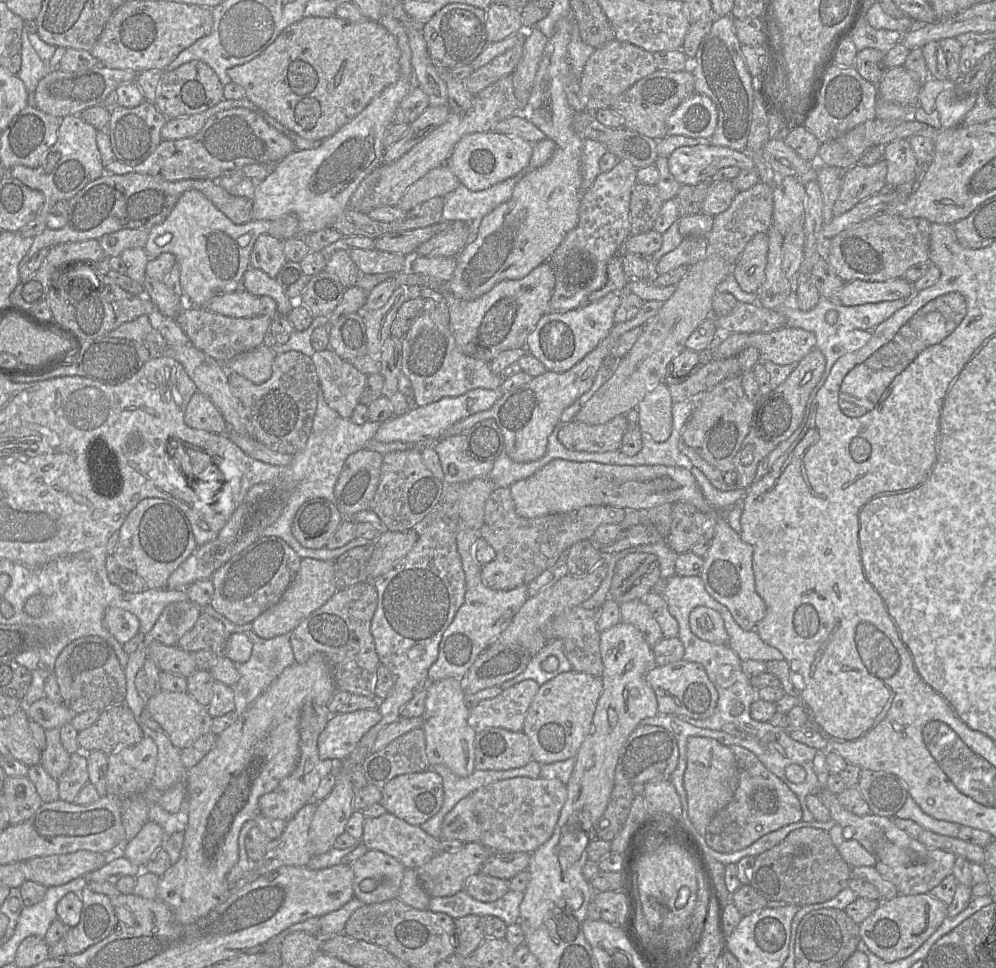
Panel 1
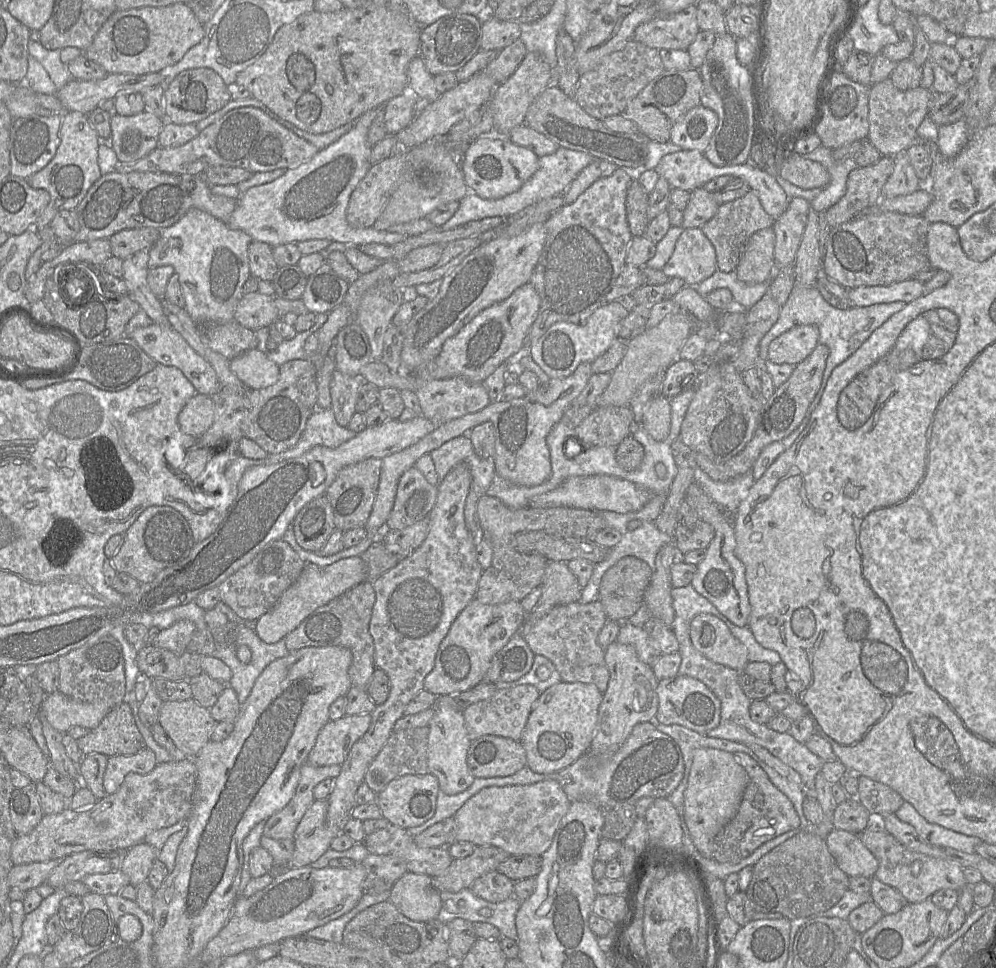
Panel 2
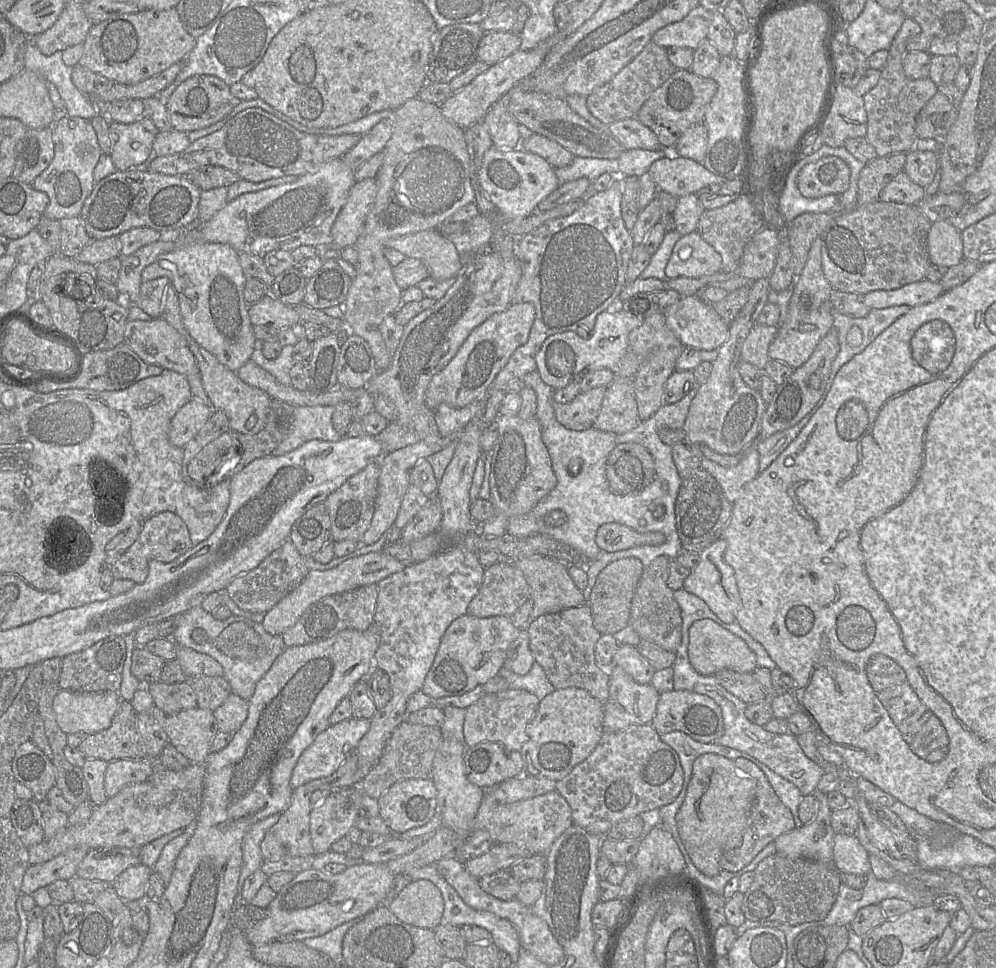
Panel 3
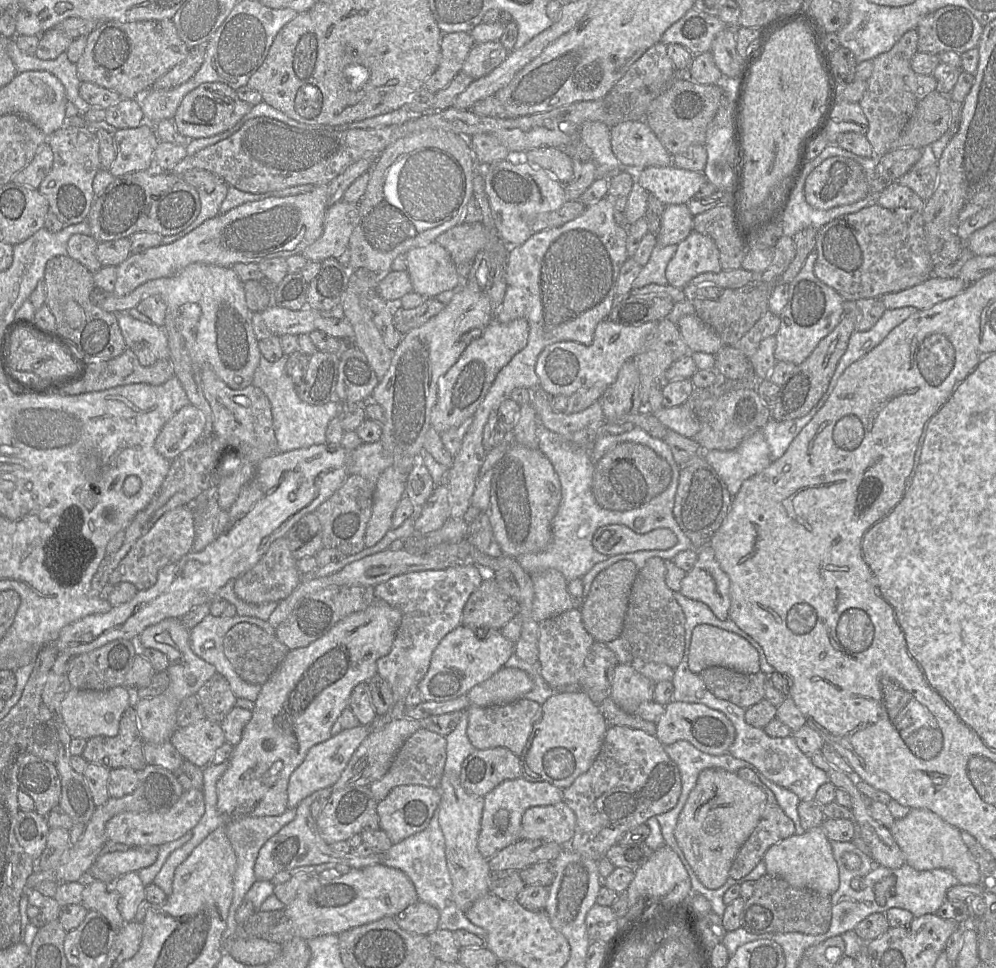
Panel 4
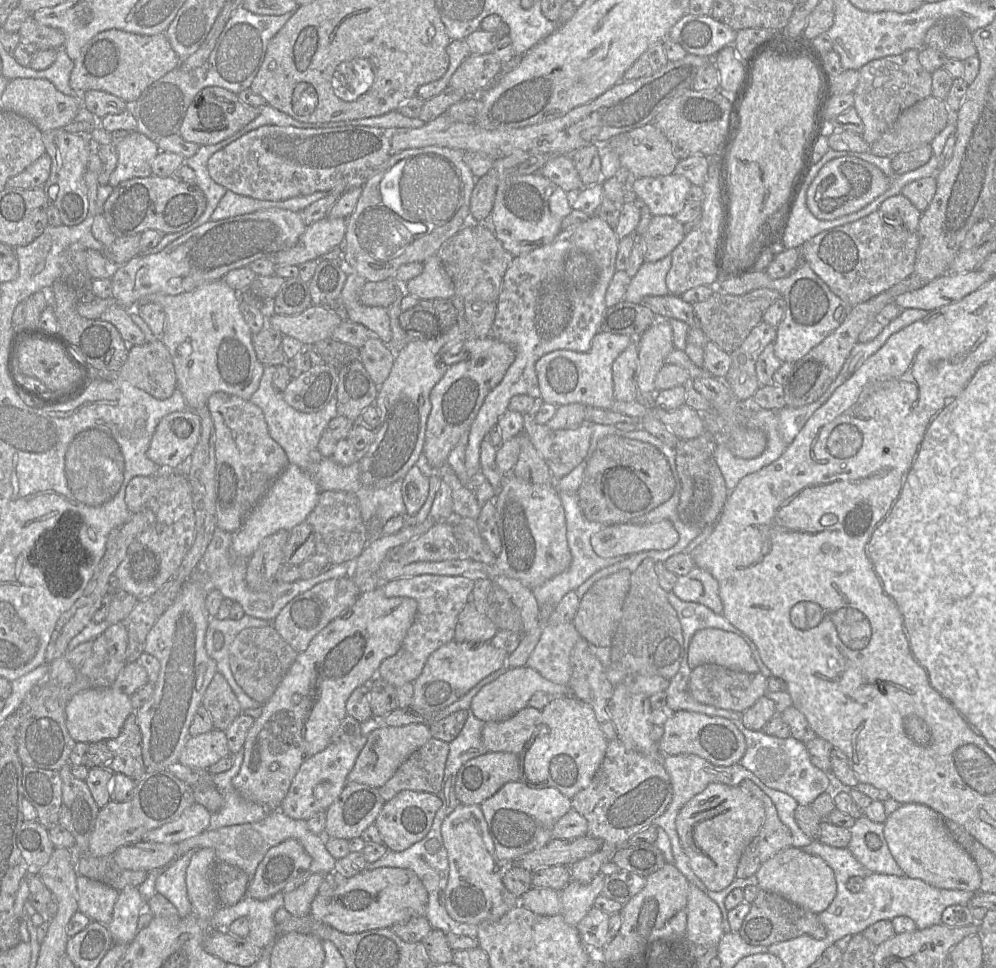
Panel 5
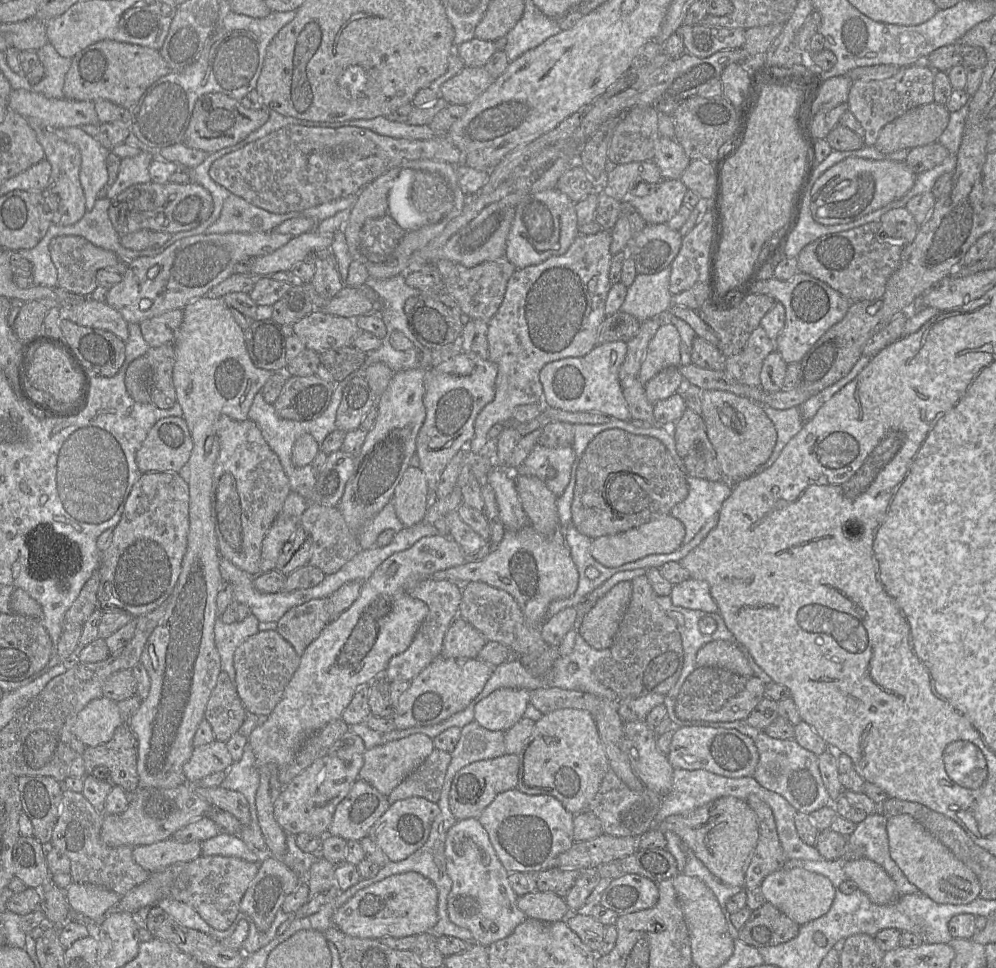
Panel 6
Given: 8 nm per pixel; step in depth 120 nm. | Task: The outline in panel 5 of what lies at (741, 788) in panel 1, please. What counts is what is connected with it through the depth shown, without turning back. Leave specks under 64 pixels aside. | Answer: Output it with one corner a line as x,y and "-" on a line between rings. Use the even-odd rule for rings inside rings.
745,779
740,787
758,798
765,810
765,820
756,837
744,850
735,877
745,879
756,874
760,866
778,852
792,846
792,835
789,828
778,817
776,807
755,783

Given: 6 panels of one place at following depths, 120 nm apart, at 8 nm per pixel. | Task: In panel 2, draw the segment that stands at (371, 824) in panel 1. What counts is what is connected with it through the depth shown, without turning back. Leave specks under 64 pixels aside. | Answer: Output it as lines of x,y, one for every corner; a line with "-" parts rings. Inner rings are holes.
389,825
386,828
366,835
363,844
369,854
400,858
406,863
408,872
424,874
431,878
441,875
453,861
447,847
421,848
417,846
414,837
408,830
394,825

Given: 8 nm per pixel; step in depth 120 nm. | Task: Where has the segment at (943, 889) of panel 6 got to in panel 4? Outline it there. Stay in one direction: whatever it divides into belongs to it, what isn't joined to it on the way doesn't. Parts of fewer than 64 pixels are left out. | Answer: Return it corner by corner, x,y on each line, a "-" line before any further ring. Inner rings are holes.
911,808
906,816
894,819
889,830
901,849
906,864
915,870
945,869
963,885
979,885
979,866
964,843
960,830
936,813
925,808

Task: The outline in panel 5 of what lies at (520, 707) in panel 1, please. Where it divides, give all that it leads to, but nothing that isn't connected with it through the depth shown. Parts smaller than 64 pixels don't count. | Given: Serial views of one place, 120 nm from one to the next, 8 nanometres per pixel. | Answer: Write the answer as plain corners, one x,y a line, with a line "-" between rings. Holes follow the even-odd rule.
531,706
518,711
503,721
486,722
482,741
490,752
508,752
519,755
540,721
541,712

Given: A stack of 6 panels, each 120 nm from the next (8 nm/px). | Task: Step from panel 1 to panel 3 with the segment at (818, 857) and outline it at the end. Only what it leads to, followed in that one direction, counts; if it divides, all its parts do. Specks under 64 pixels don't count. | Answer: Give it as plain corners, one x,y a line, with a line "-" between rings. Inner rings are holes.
778,853
764,858
754,870
754,880
744,893
742,912
753,922
779,921
789,925
826,918
837,900
840,873
833,862
789,859

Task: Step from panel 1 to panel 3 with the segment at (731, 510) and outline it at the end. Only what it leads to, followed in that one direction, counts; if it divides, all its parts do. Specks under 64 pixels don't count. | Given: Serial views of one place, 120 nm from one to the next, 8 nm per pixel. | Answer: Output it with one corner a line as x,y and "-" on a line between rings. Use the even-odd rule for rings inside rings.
750,445
741,453
739,462
729,468
703,456
701,468
717,480
728,501
734,503
744,486
759,475
759,453
755,445

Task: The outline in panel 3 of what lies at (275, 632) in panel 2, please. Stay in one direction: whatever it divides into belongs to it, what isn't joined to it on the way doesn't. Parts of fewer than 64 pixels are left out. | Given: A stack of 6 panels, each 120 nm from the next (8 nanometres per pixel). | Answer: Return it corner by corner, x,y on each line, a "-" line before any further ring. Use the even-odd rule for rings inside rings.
380,551
349,559
330,570
310,570
293,591
287,594
265,614
262,626
266,632
273,636
282,635
297,623
310,605
320,599
326,596
353,591
365,585
377,584
384,578
403,570
405,567
406,565
402,562

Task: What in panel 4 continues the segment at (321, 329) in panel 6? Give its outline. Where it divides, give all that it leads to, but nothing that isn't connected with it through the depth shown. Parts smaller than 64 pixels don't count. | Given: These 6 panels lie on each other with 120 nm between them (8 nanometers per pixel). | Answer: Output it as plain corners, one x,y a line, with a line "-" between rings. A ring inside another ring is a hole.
273,304
261,312
261,318
273,335
299,335
315,330
315,320
320,314
308,306
301,310
290,310

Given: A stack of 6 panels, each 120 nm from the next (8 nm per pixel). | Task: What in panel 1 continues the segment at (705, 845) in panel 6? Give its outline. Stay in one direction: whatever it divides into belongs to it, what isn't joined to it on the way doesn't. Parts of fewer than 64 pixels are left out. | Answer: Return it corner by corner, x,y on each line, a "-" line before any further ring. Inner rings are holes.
709,737
688,738
686,755
683,785
686,791
688,816
697,833
704,837
713,816
732,800
737,789
737,762
729,747

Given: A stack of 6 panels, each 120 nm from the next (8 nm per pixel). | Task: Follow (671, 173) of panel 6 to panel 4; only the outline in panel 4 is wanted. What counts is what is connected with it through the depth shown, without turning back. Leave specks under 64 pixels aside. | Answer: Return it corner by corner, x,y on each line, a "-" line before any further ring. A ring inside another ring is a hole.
645,120
620,123
610,128
610,136
612,150
626,172
673,165
672,155

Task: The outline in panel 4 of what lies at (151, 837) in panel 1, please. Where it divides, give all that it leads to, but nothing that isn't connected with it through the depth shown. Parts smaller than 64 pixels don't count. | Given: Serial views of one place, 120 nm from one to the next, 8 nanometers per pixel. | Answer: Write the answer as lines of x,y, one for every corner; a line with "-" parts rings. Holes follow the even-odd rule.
138,872
120,876
113,883
113,887
118,894
118,909
125,923
133,921
139,905
146,902
145,886

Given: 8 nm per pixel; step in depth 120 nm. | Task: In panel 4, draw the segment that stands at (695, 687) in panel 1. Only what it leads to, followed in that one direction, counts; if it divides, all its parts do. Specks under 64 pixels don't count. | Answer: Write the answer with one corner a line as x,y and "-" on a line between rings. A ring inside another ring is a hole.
670,701
655,723
656,737
663,745
685,740
698,750
715,756
728,753
736,735
735,728
726,715
700,703

